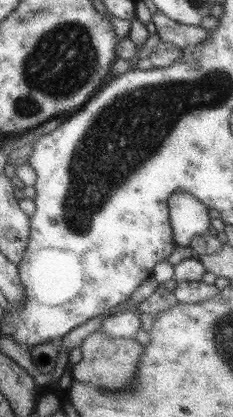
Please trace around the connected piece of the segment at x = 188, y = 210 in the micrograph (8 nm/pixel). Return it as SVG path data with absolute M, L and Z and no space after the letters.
M176 190L169 197L169 216L178 246L189 247L192 237L210 229L209 207L193 193Z

